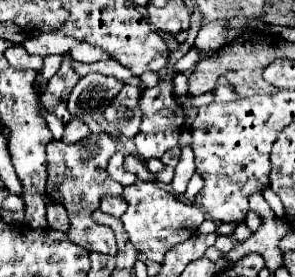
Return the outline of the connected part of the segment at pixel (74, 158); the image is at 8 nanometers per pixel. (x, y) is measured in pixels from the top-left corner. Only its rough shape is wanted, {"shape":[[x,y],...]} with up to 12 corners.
{"shape":[[114,139],[82,159],[82,145],[48,145],[48,197],[68,209],[68,237],[116,255],[110,227],[92,213],[122,185],[106,173]]}

